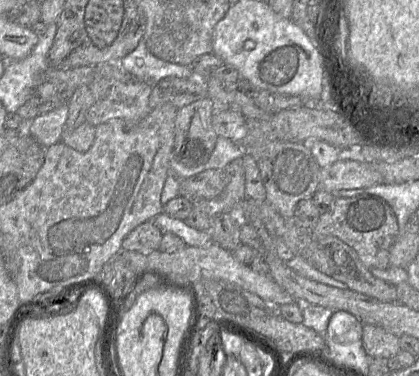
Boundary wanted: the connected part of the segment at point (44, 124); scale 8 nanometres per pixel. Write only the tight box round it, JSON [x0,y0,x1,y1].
[29,103,68,148]

